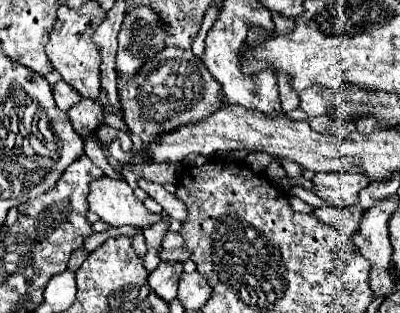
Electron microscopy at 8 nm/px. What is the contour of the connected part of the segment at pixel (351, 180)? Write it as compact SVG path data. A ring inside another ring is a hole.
M316 173L314 193L328 207L350 207L358 203L358 191L370 183L362 173Z

